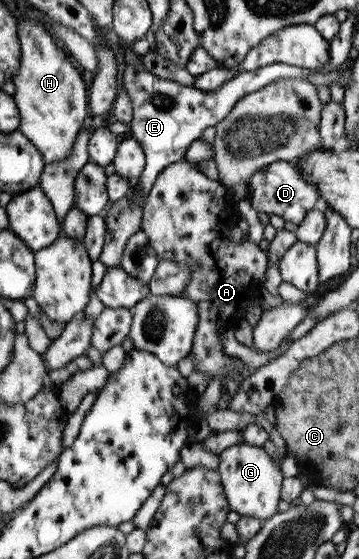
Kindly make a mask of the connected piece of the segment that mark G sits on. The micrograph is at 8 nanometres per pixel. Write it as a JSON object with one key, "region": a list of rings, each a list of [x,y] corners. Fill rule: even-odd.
{"region":[[[245,443],[227,446],[219,455],[219,465],[216,471],[219,474],[222,489],[230,510],[240,516],[258,518],[265,522],[277,511],[277,502],[280,498],[280,484],[282,474],[273,464],[273,460],[265,454],[265,450]]]}

